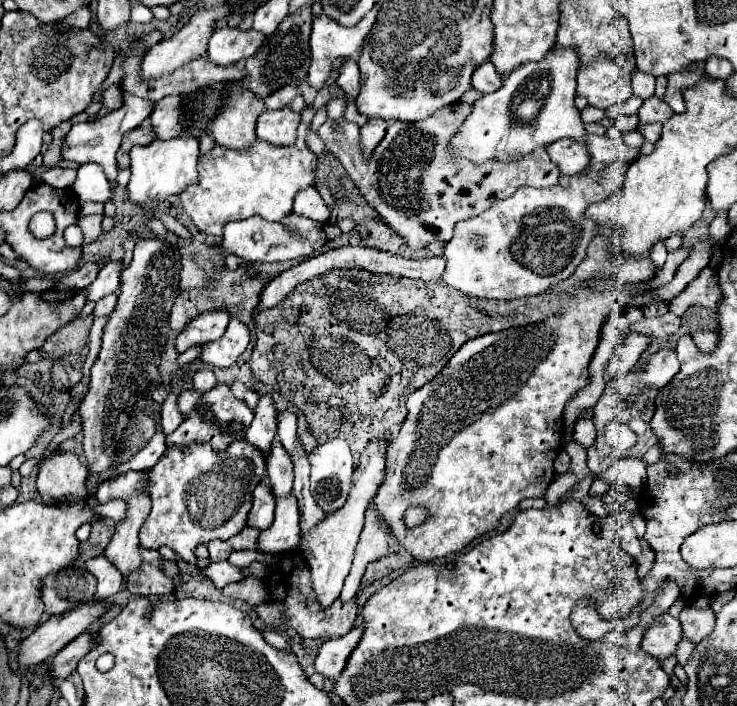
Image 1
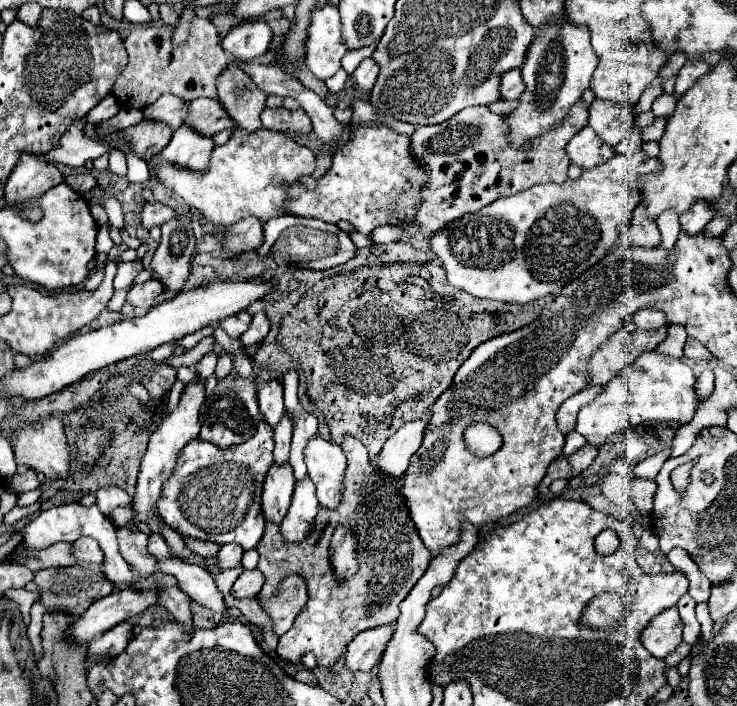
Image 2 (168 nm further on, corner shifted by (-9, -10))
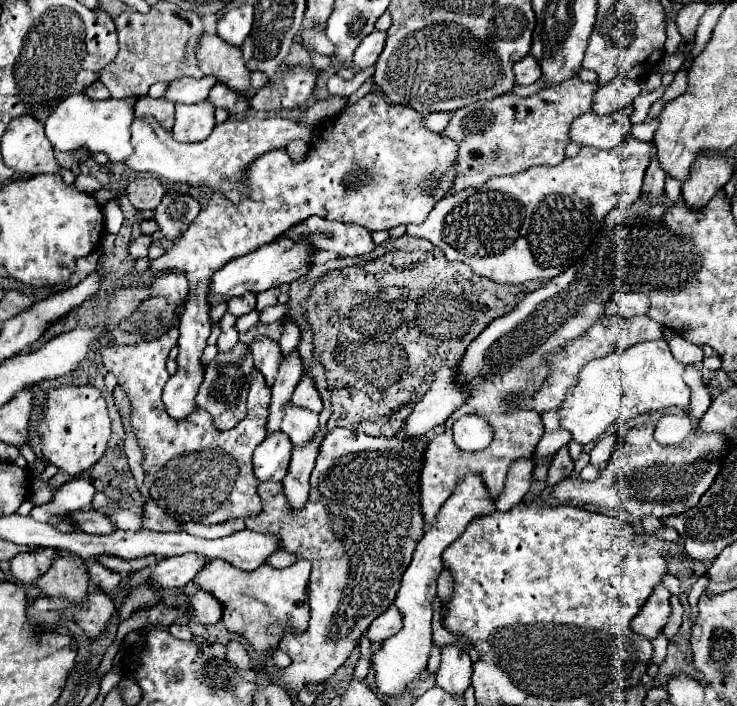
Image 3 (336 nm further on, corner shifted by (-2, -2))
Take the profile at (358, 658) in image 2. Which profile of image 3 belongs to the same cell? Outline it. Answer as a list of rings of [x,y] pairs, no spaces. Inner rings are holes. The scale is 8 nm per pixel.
[[[392,604],[392,608],[388,608],[388,612],[384,612],[382,616],[378,616],[370,628],[368,628],[368,638],[370,642],[376,640],[386,640],[388,636],[394,636],[398,630],[402,628],[402,620],[400,620],[400,610]]]

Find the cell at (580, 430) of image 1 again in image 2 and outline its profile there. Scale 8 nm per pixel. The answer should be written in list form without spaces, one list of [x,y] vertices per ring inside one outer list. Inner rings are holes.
[[[585,444],[579,452],[575,452],[575,454],[569,458],[569,464],[573,466],[573,472],[579,474],[579,472],[583,472],[585,468],[589,468],[589,466],[593,464],[595,456],[597,456],[597,448],[595,448],[593,444]]]

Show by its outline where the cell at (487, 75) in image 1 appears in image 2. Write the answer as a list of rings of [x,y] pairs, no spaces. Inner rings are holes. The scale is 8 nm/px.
[[[519,68],[509,70],[501,76],[501,100],[517,100],[523,90],[525,90],[525,84]]]

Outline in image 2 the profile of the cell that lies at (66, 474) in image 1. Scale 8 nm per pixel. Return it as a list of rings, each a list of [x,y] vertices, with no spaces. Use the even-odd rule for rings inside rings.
[[[47,418],[39,430],[19,428],[19,434],[11,434],[15,456],[19,464],[27,464],[47,478],[67,478],[71,474],[71,450],[59,418]]]

